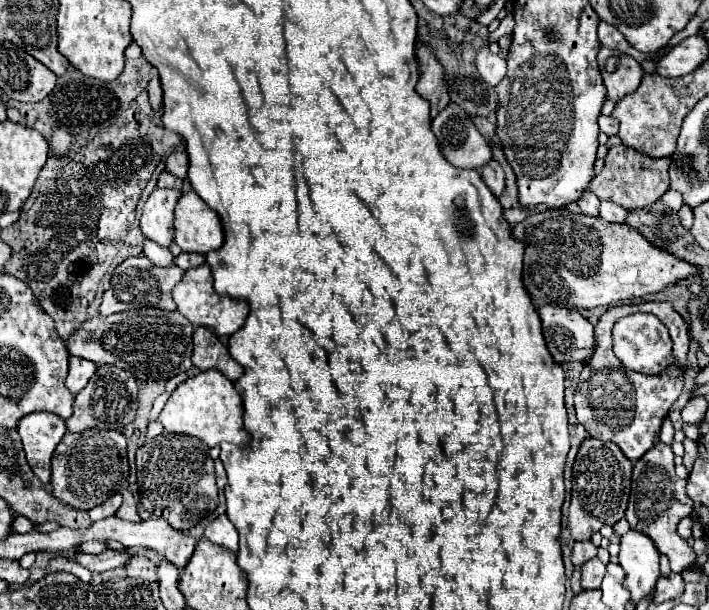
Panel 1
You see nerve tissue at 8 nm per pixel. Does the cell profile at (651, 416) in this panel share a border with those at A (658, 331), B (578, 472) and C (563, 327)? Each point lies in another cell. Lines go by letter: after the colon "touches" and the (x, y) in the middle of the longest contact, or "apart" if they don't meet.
A: touches (635, 370)
B: touches (615, 445)
C: touches (593, 344)

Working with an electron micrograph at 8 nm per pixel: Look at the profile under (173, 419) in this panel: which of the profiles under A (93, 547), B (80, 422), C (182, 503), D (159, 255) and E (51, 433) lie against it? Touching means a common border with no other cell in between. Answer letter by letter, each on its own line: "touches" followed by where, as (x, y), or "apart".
A: apart
B: apart
C: touches (190, 435)
D: apart
E: apart

